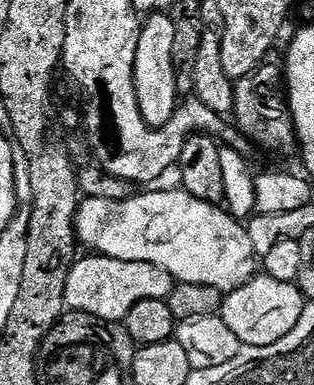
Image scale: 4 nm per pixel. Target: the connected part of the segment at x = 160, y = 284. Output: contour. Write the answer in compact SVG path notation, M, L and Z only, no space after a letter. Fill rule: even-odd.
M87 254L84 260L83 257L76 259L71 267L69 282L65 282L65 302L70 311L122 322L137 302L145 302L145 298L166 300L176 283L168 272L161 270L161 266L149 262L121 262L117 258Z

